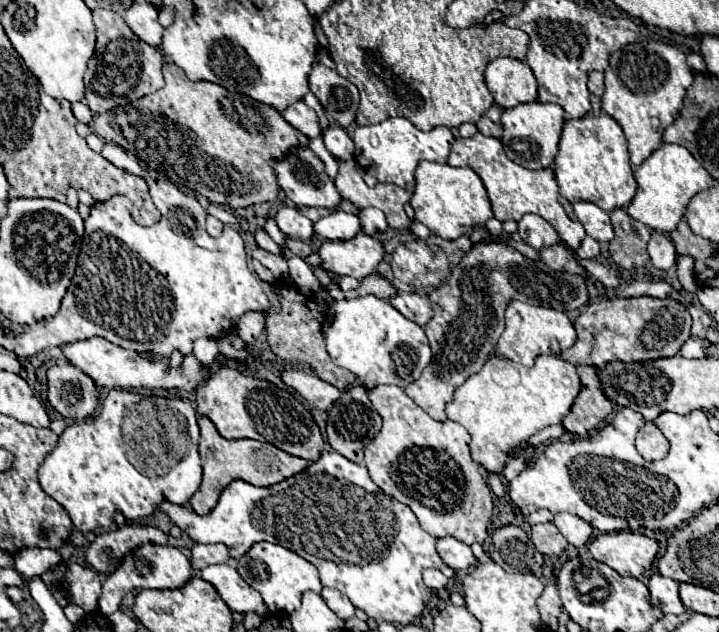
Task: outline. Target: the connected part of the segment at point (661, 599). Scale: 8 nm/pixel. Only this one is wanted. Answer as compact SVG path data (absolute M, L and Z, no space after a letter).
M653 573L647 581L647 587L651 591L651 599L653 603L657 603L661 607L663 613L675 613L675 615L681 615L685 611L681 599L679 599L679 583L669 579L669 577L663 577L659 573Z

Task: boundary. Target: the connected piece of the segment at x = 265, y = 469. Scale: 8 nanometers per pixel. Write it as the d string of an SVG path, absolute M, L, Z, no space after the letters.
M201 415L197 421L199 421L199 429L201 429L199 453L201 453L201 461L203 461L203 483L201 483L199 491L191 497L189 503L199 515L209 513L217 505L221 491L233 479L243 479L243 481L249 481L251 485L257 485L257 487L269 487L269 485L281 483L283 479L287 479L291 475L301 473L303 469L307 469L311 465L305 459L287 455L285 451L273 447L271 443L261 443L261 441L253 441L253 439L229 441L229 439L219 435L219 431L215 429L215 425L211 423L209 417Z

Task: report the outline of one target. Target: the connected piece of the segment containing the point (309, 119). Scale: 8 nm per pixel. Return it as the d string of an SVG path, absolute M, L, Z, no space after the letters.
M297 101L295 105L287 107L283 111L285 121L295 127L299 133L303 133L309 139L315 139L321 135L321 127L319 127L319 119L317 113L313 109L309 109L303 101Z

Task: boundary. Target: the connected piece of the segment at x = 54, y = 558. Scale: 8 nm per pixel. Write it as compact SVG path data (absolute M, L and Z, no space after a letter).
M25 549L19 551L15 555L15 569L23 575L23 577L39 577L41 573L45 573L47 569L51 569L53 565L61 563L61 555L57 551L51 549Z

